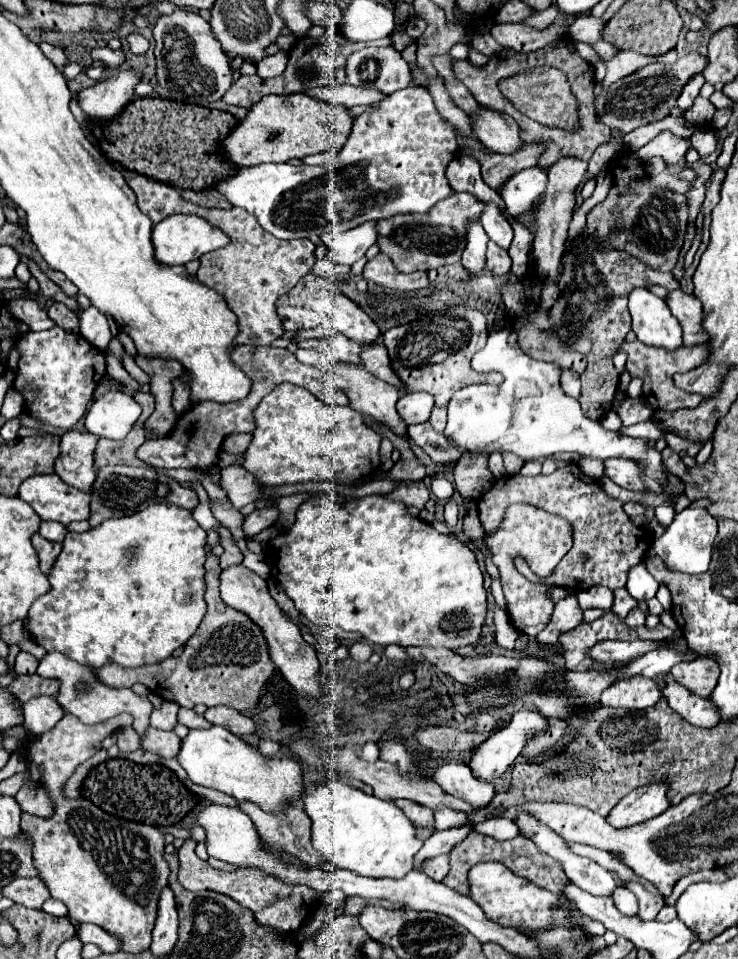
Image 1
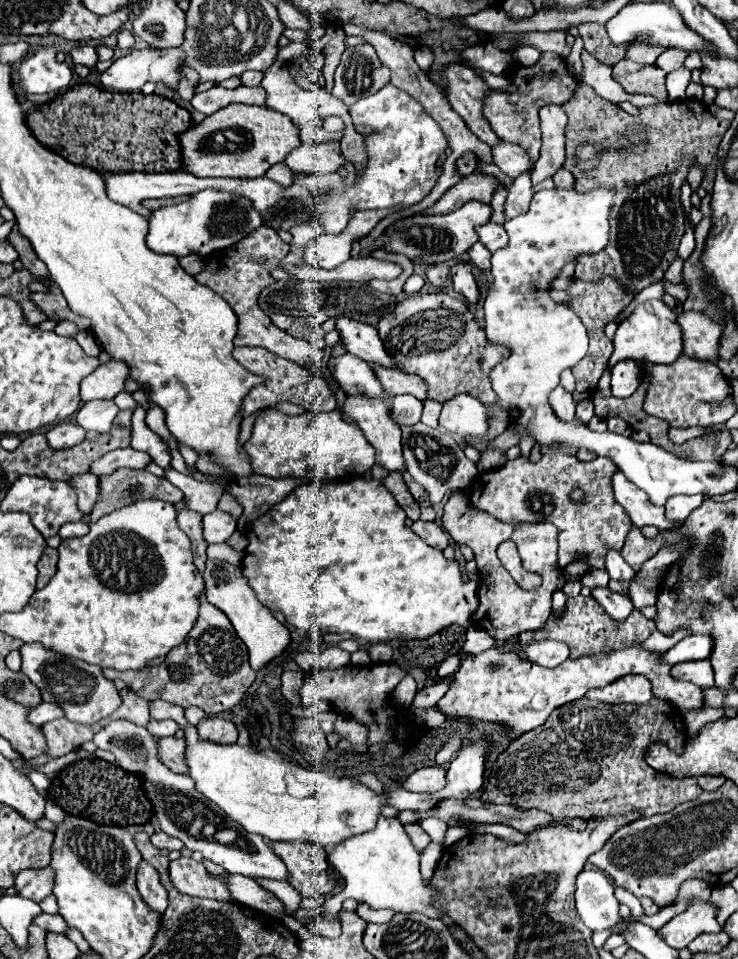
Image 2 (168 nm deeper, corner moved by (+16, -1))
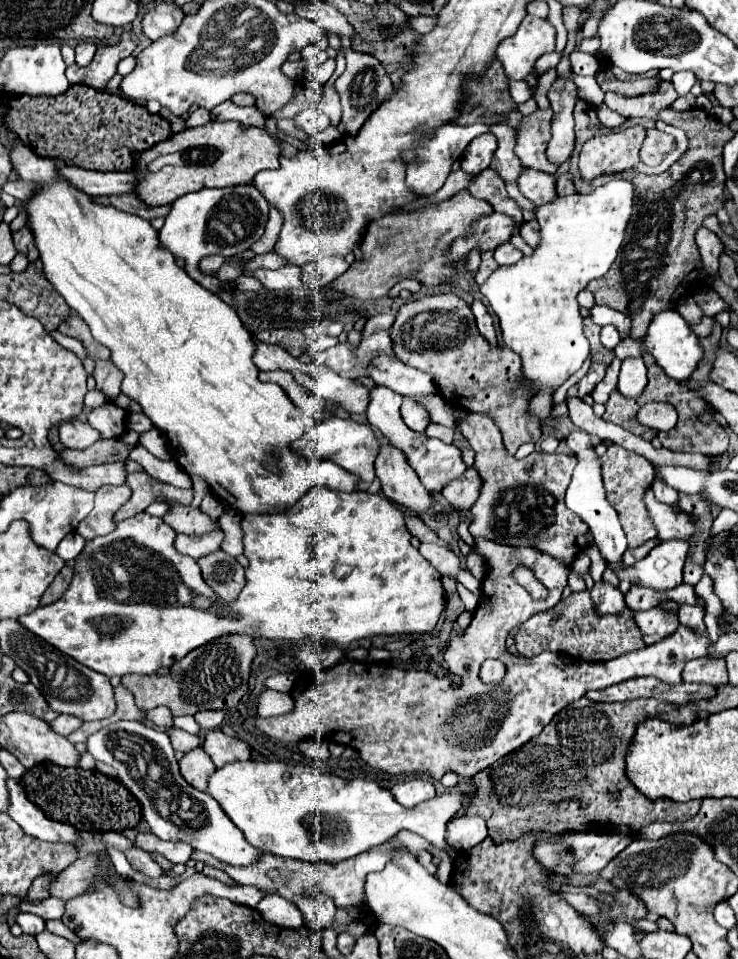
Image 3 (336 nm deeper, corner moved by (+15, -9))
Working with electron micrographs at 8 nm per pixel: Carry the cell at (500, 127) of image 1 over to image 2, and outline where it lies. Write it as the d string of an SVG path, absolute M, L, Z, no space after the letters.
M500 141L496 145L492 145L492 161L494 165L498 165L510 179L518 177L524 171L532 169L530 157L528 153L524 153L524 149L520 149L514 143L508 141Z

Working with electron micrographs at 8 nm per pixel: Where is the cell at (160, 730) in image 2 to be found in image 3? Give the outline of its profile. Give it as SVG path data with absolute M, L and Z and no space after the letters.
M171 727L169 729L169 737L171 737L171 743L173 743L173 749L177 753L189 753L191 749L199 747L199 737L197 735L191 735L187 731L181 731L177 727Z

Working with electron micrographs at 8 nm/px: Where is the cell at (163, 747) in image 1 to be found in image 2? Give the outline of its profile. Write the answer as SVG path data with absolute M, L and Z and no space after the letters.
M160 737L156 739L158 759L174 773L186 773L184 769L184 739Z

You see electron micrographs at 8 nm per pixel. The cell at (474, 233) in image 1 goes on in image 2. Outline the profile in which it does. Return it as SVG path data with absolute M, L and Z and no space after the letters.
M458 261L452 267L452 275L450 277L452 277L454 291L464 295L468 299L468 303L476 305L478 297L480 297L480 291L478 291L478 285L476 285L476 277L472 275L470 261Z

